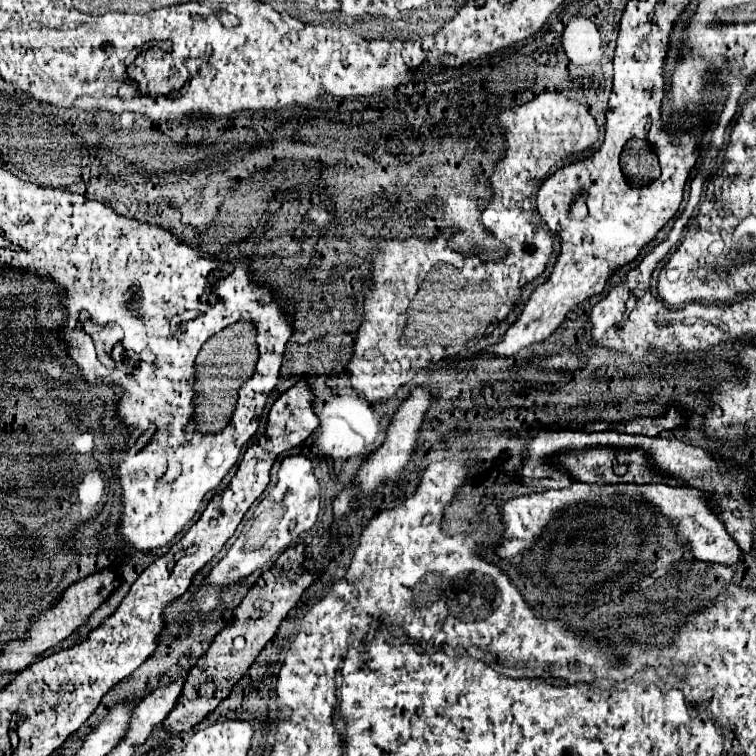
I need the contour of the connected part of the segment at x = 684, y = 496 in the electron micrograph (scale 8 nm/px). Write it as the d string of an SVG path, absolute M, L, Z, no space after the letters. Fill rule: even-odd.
M652 483L652 485L626 485L626 495L640 495L644 499L650 499L654 509L660 515L674 521L676 533L694 551L694 555L698 555L698 559L722 563L722 565L734 565L744 557L738 543L728 535L724 521L714 513L712 503L710 503L712 493L702 491L702 489L668 487L664 483Z

